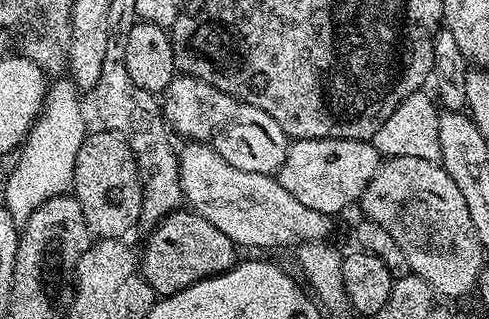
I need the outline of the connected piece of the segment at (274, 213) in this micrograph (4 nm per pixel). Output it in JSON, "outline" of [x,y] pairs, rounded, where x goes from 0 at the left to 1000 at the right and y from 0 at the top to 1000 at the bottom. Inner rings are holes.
{"outline":[[[382,442],[364,464],[366,564],[380,646],[452,718],[491,777],[587,774],[640,749],[667,752],[679,677],[632,655],[581,592],[562,549],[501,542],[468,517],[421,448]]]}

